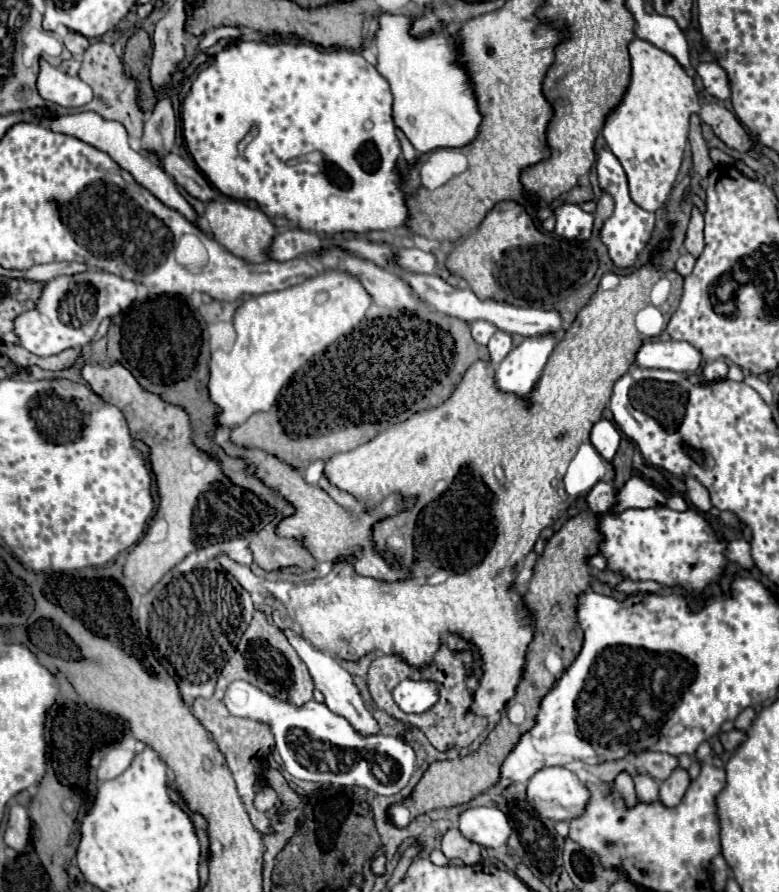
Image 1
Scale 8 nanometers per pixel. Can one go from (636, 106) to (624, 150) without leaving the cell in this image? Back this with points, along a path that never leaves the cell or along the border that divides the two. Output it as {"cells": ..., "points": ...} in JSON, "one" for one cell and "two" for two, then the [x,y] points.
{"cells":"one","points":[[631,124]]}

